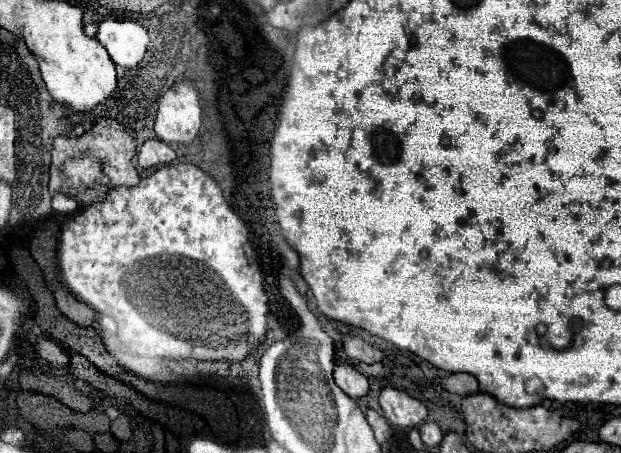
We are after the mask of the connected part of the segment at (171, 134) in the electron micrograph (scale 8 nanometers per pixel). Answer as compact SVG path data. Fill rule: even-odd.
M176 82L158 102L154 130L164 142L190 144L202 122L198 92L190 82Z

